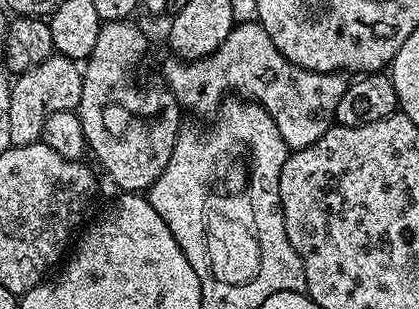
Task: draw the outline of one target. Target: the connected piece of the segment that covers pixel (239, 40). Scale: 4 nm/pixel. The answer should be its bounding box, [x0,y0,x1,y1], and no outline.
[163,22,349,150]

